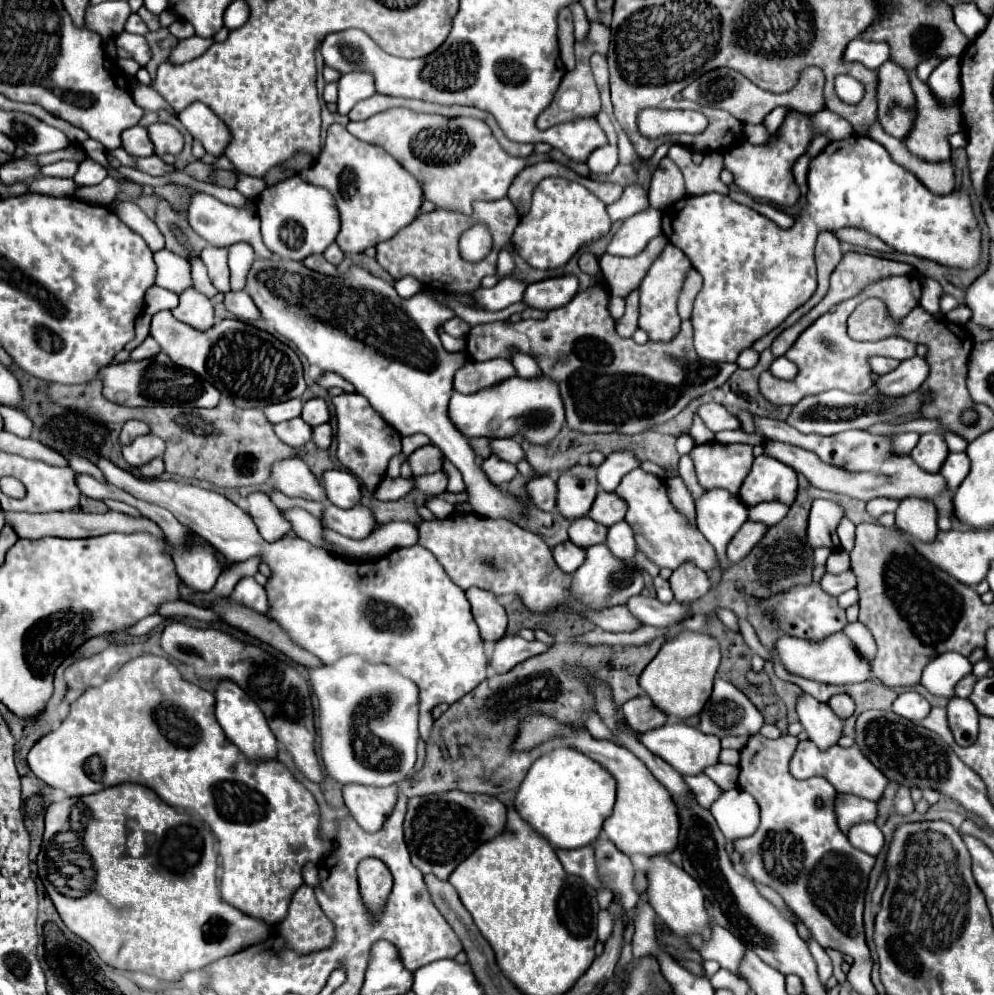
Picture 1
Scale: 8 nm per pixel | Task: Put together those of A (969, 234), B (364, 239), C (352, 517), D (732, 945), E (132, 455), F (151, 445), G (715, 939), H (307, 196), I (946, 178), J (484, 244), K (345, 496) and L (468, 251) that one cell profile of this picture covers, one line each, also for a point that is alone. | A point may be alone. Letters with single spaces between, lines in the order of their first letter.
A
B
C
D G
E F
H
I
J L
K

